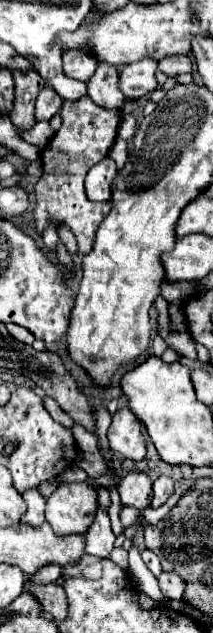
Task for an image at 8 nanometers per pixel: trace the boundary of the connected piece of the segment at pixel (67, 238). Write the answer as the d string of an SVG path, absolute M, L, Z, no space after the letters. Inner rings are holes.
M59 224L59 226L57 226L57 234L59 234L61 242L67 246L69 254L75 254L75 252L77 252L77 240L75 240L73 232L71 232L65 224Z

